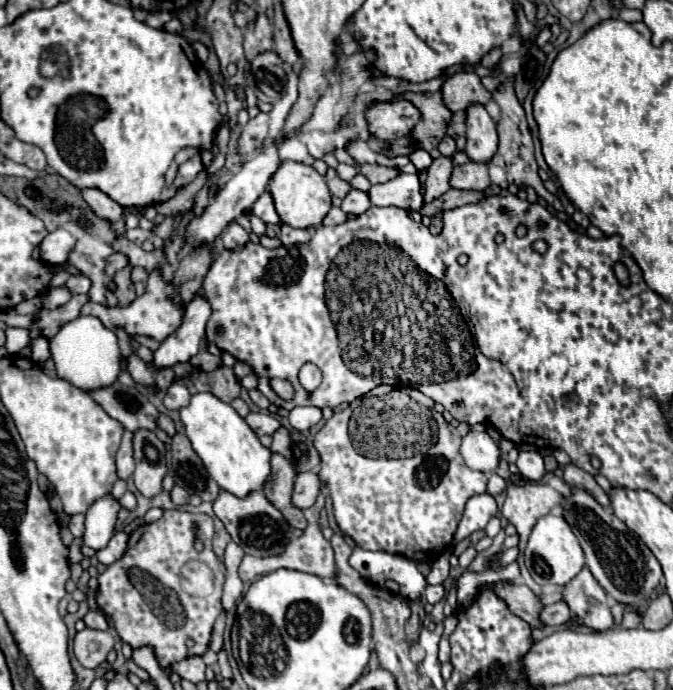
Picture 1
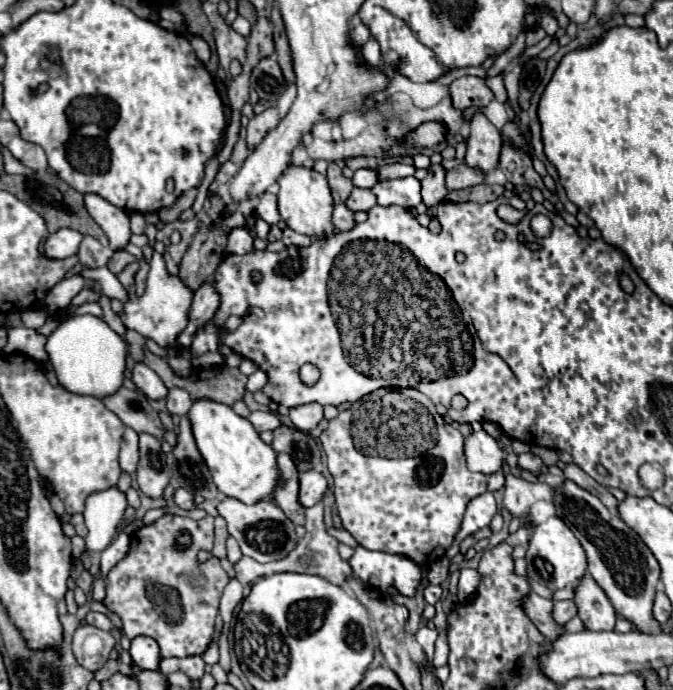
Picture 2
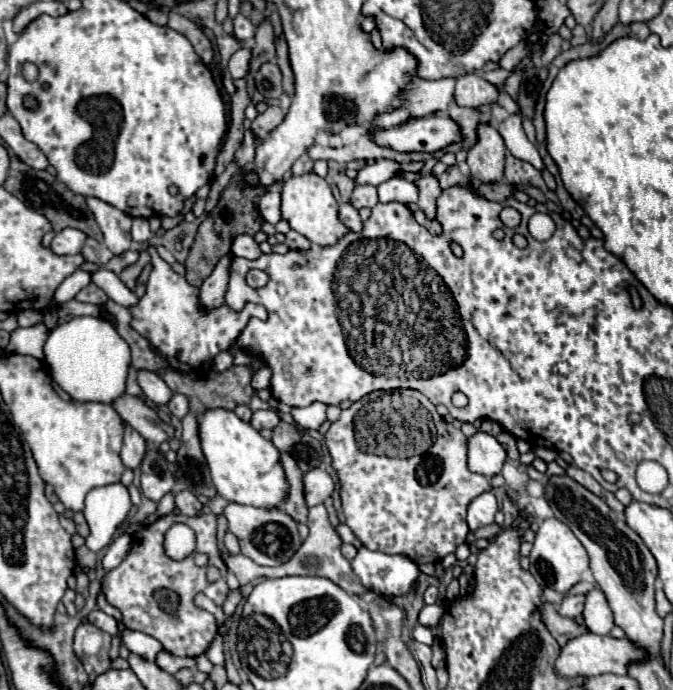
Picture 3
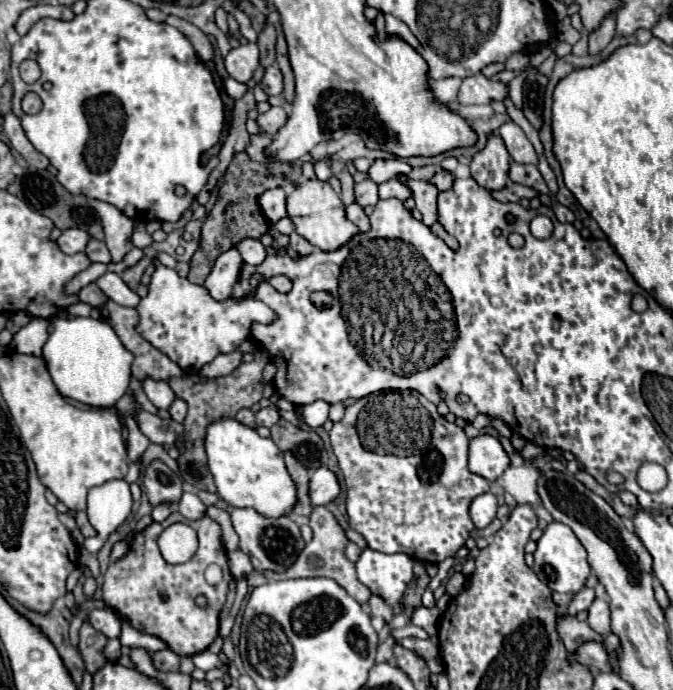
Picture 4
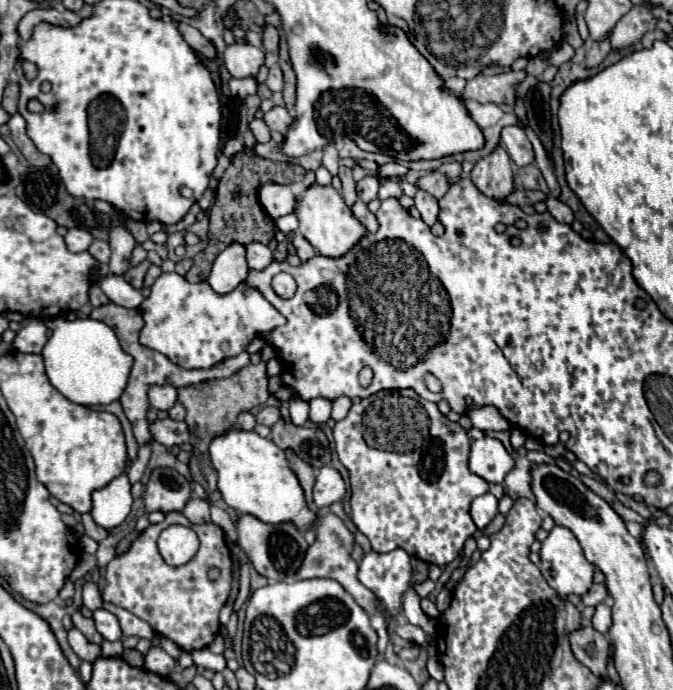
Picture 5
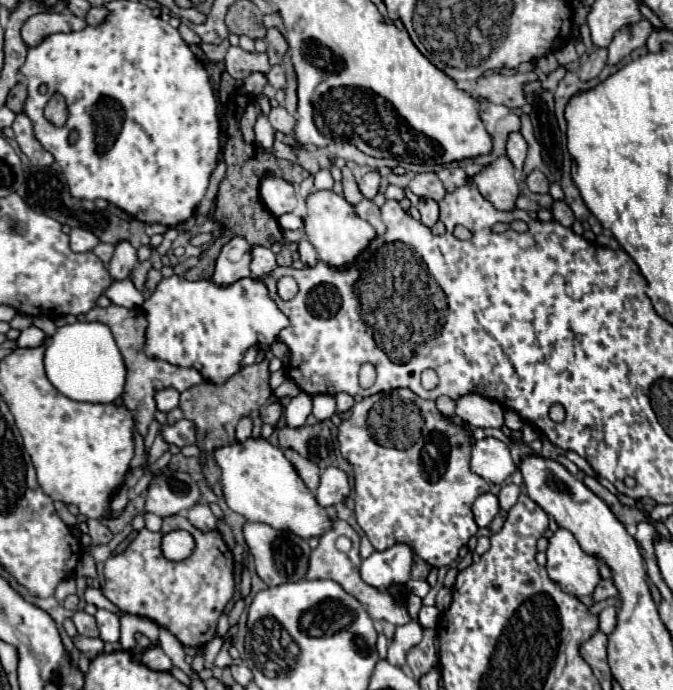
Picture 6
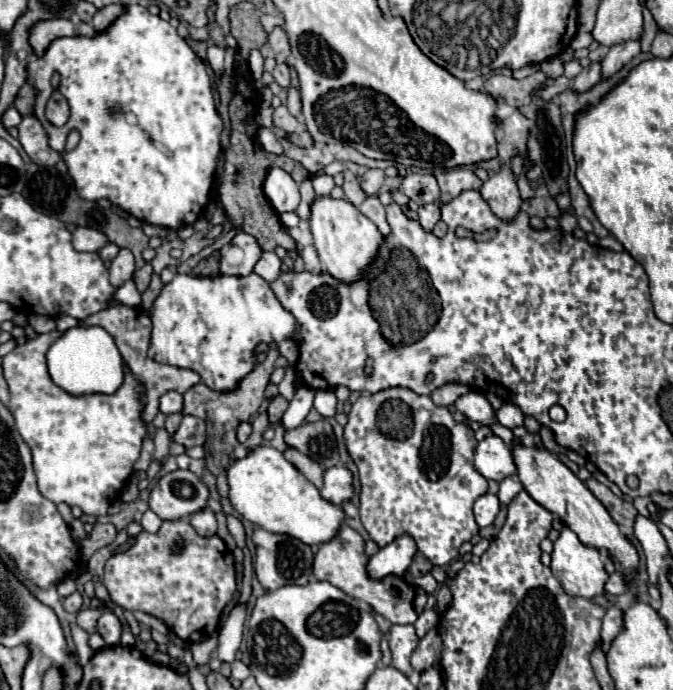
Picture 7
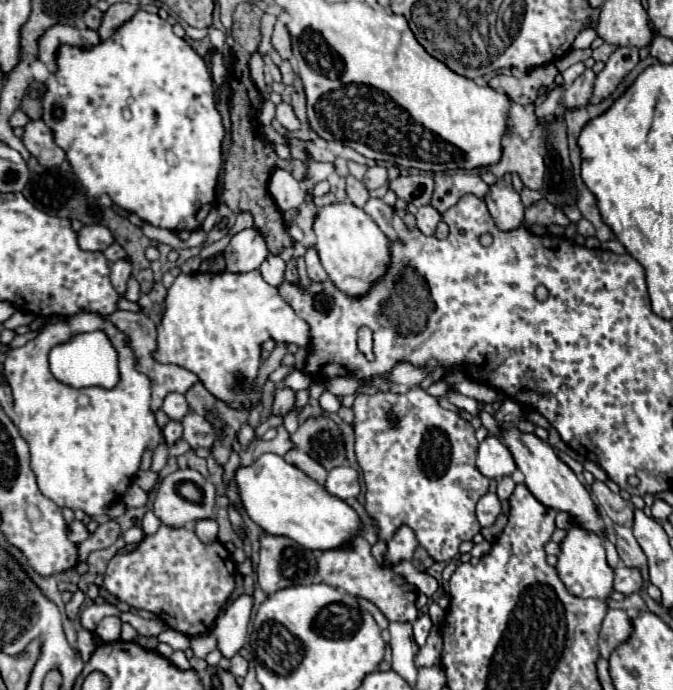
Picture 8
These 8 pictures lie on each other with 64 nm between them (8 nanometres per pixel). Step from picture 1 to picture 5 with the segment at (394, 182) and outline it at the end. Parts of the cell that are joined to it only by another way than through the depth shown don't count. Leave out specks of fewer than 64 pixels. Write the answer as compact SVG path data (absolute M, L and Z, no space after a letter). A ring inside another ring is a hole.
M386 180L386 182L382 182L380 184L380 192L378 192L378 198L380 200L386 200L386 198L400 198L402 196L402 188L400 188L400 184L398 182L394 182L394 180Z

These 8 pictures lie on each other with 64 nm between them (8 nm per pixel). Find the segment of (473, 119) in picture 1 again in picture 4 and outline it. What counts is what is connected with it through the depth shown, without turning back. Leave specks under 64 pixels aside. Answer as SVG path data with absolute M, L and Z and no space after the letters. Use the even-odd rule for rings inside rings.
M496 134L480 152L472 156L472 178L486 190L500 190L508 182L508 162L510 154L502 138Z

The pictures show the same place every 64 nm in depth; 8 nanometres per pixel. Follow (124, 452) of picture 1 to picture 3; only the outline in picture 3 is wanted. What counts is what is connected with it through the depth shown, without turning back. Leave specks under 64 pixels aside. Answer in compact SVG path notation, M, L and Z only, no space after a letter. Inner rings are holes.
M126 426L124 430L124 444L122 444L122 452L120 452L120 458L122 458L122 464L130 470L136 470L142 462L142 456L144 456L144 450L146 450L146 440L130 426Z

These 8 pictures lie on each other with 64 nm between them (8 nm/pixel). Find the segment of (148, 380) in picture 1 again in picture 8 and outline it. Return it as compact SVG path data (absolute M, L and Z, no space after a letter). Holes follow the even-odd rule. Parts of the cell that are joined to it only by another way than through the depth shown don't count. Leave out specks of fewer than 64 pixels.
M170 392L170 394L164 398L162 410L168 414L168 418L182 420L182 418L188 414L188 404L186 404L186 398L184 398L182 394L178 394L178 392Z

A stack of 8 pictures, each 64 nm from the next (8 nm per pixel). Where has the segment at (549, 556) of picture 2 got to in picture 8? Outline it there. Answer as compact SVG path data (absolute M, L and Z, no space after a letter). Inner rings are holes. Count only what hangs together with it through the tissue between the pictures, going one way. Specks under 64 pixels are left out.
M572 526L564 540L560 542L560 552L558 552L558 562L556 562L556 572L560 580L564 582L566 590L574 596L580 598L608 598L612 592L612 580L614 580L614 570L606 564L606 552L602 546L600 536L586 532L578 526Z

